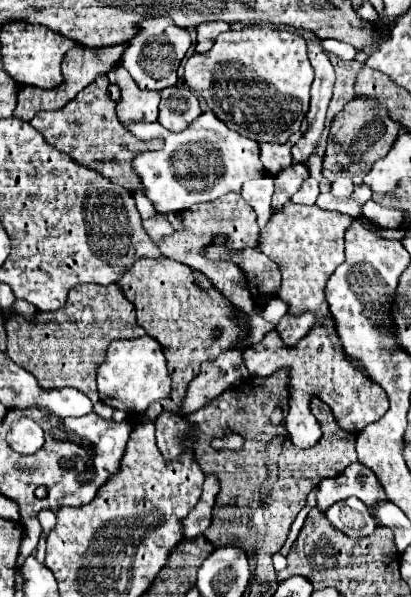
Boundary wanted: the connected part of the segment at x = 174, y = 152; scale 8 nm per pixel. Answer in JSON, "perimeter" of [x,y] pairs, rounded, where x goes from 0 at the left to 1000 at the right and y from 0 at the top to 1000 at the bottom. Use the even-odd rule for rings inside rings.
{"perimeter":[[[513,184],[479,194],[445,221],[411,221],[387,204],[299,204],[299,211],[343,235],[401,235],[392,251],[333,258],[324,268],[358,332],[382,345],[382,352],[455,352],[470,342],[513,338],[552,322],[582,322],[591,305],[645,291],[630,268],[630,241],[582,221],[562,221]]]}

